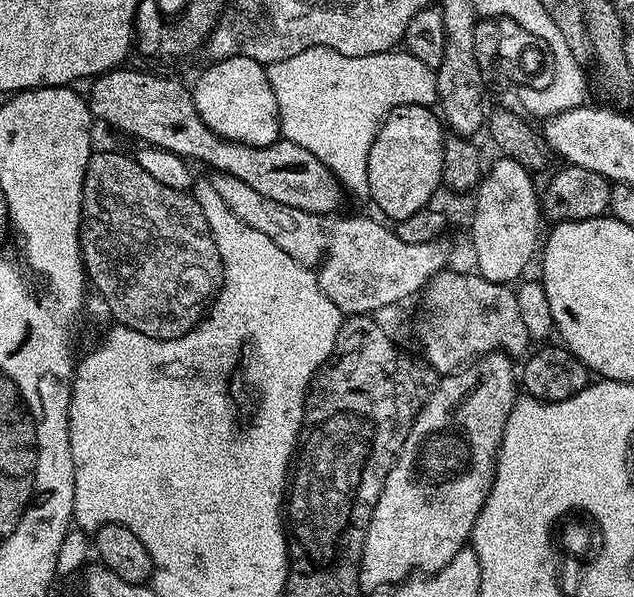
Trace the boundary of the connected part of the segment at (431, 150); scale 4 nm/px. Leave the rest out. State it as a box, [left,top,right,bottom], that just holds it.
[368,105,446,222]

